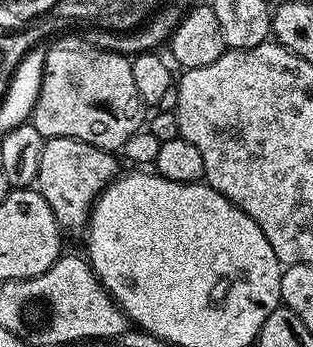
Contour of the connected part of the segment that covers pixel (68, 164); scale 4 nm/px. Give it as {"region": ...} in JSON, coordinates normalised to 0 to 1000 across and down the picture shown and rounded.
{"region":[[[157,395],[128,444],[128,490],[115,522],[115,548],[166,594],[166,617],[179,617],[185,654],[272,660],[300,579],[313,573],[345,533],[380,504],[380,452],[358,438],[294,421],[281,409],[256,409],[230,398]]]}

